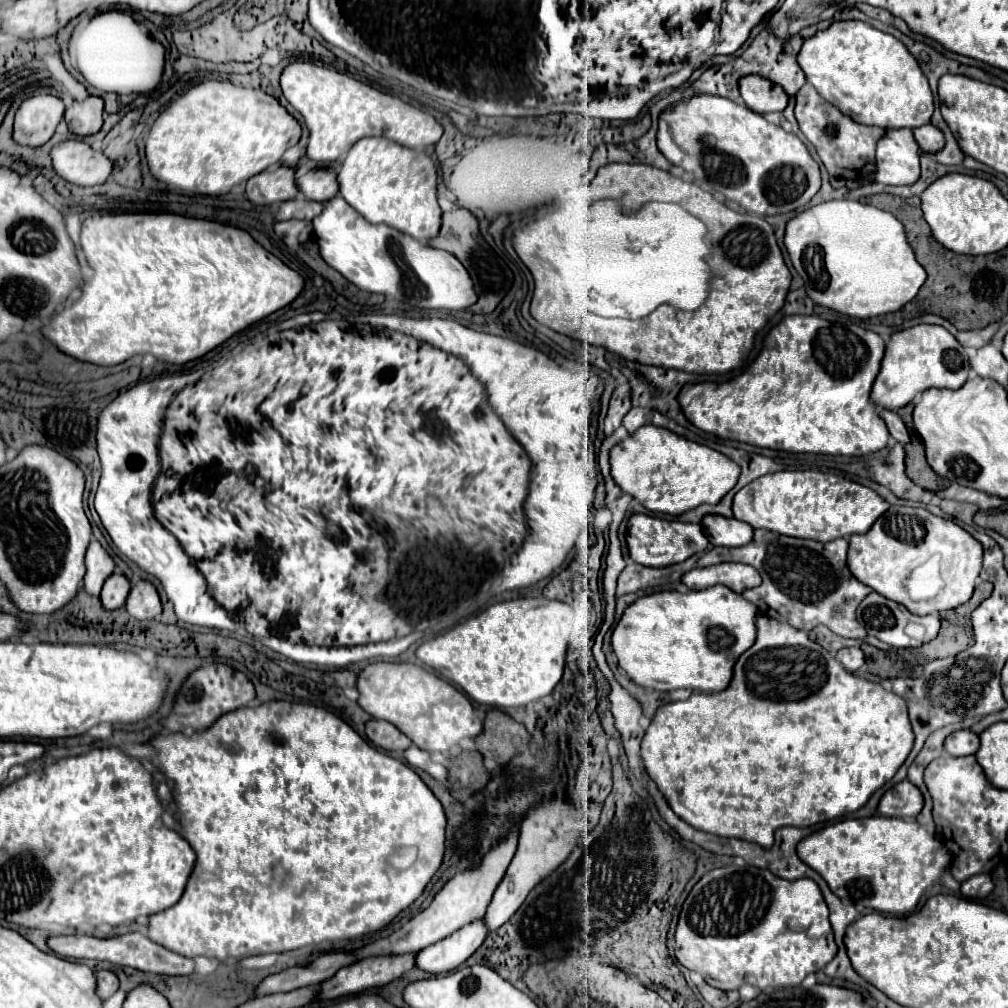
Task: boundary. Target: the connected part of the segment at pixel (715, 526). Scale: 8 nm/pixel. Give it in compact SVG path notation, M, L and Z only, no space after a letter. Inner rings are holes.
M709 514L701 520L701 526L713 546L745 546L753 538L753 528L735 518Z

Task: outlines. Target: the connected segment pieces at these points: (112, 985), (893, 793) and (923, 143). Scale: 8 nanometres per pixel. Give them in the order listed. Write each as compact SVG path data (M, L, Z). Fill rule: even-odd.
M109 970L97 972L97 994L103 1000L113 996L117 992L117 988L119 988L119 980L117 980L117 976L113 972L109 972Z
M903 780L893 788L889 788L879 802L879 812L883 816L915 818L921 812L921 808L923 808L923 794L909 780Z
M933 124L919 126L913 130L913 134L915 134L915 140L923 152L939 152L945 146L943 132L939 128L935 128Z

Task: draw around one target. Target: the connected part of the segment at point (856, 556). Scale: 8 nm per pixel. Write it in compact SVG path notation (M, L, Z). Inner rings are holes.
M891 506L875 520L867 534L851 536L847 558L847 566L859 582L907 606L917 616L965 604L977 586L981 562L981 544L959 524L909 506Z

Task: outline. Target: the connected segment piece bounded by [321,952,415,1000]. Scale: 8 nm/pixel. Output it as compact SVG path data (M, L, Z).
M415 952L411 954L389 954L389 956L371 956L347 968L341 968L333 978L321 984L321 998L339 998L347 994L357 994L367 988L385 986L391 980L399 978L403 972L415 966Z

